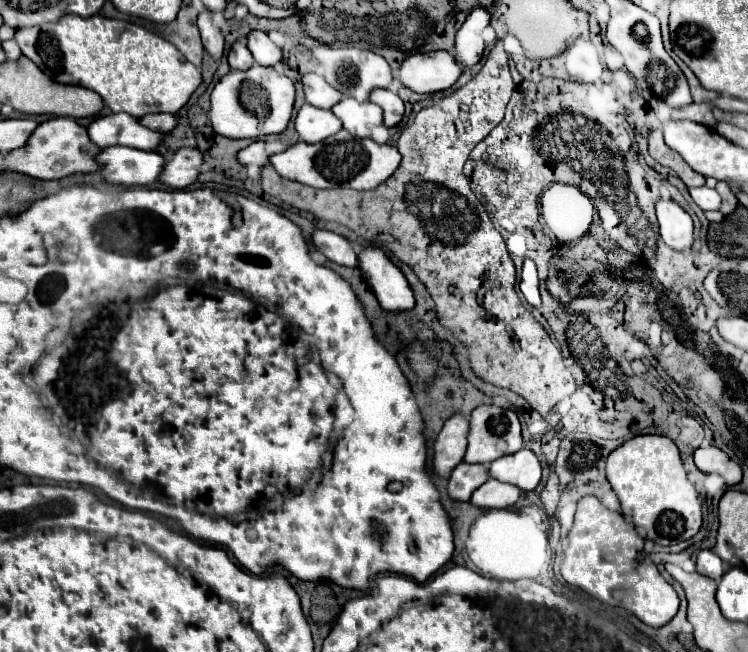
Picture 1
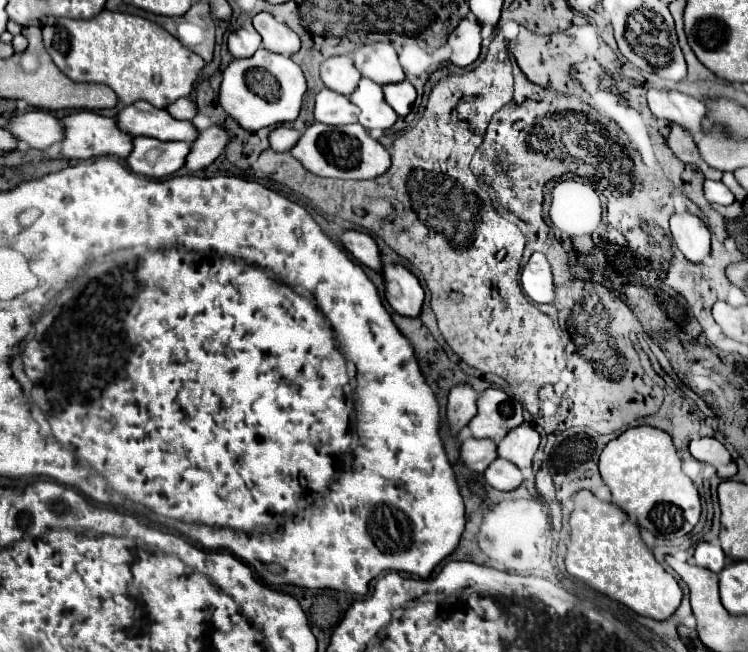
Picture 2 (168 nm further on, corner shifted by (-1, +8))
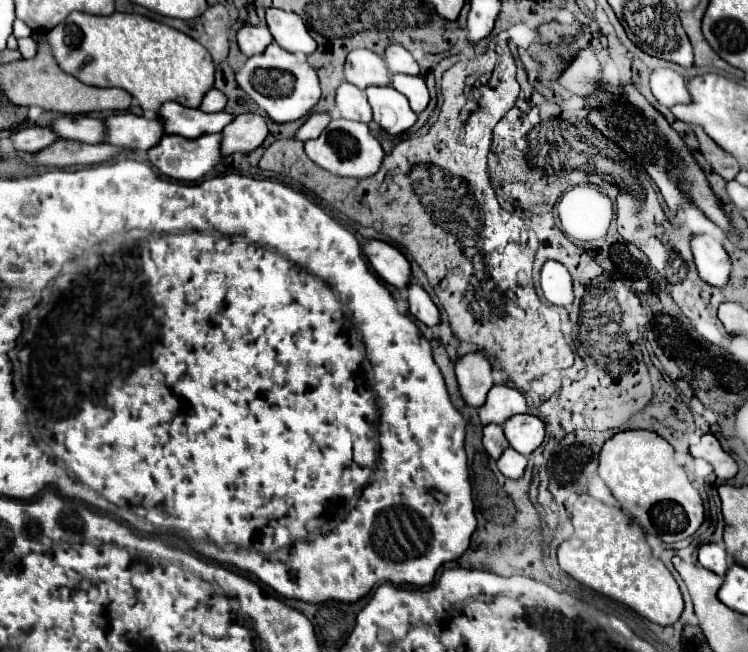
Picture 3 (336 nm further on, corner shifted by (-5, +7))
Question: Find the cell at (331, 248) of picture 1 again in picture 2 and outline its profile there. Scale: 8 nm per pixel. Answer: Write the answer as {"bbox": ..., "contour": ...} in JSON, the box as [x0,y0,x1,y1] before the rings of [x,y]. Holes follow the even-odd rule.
{"bbox":[339,230,381,272],"contour":[[[347,230],[339,236],[339,242],[343,244],[343,248],[363,266],[381,272],[381,256],[379,256],[379,248],[375,244],[375,240],[365,234],[365,232],[357,232],[357,230]]]}

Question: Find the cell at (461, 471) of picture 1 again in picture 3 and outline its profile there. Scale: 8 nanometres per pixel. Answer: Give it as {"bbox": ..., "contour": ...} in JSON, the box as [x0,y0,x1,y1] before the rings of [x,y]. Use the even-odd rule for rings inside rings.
{"bbox":[483,425,507,459],"contour":[[[485,425],[483,427],[483,445],[485,445],[485,451],[493,457],[493,459],[499,459],[501,453],[507,449],[507,441],[505,441],[505,435],[503,435],[503,427],[501,425]]]}

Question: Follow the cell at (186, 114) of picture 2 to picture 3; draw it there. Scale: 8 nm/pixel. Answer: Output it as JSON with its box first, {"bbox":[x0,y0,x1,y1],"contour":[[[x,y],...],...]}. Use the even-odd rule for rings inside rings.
{"bbox":[201,89,227,113],"contour":[[[211,89],[211,91],[205,95],[205,99],[203,99],[203,103],[201,103],[201,109],[203,109],[205,113],[215,113],[215,111],[223,111],[225,105],[227,105],[227,95],[221,93],[219,89]]]}

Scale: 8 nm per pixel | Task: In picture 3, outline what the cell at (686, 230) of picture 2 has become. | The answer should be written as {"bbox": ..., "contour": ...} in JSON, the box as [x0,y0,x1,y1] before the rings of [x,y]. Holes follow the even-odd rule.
{"bbox":[691,235,731,287],"contour":[[[693,235],[691,249],[701,279],[713,287],[725,287],[731,273],[731,259],[723,245],[709,235]]]}

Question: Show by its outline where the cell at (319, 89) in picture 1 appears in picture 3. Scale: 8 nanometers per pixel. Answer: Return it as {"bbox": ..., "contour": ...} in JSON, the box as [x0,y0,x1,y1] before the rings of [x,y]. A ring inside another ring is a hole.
{"bbox":[345,49,391,89],"contour":[[[353,49],[347,55],[345,77],[359,89],[367,89],[371,85],[391,85],[391,73],[389,69],[385,69],[383,57],[373,53],[371,49]]]}

